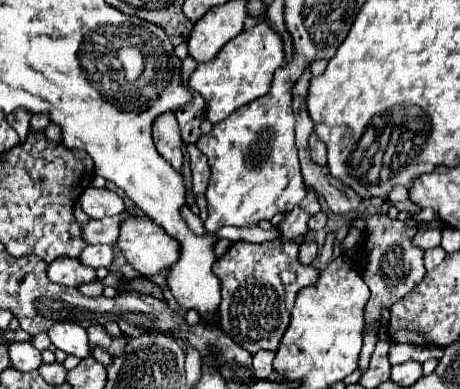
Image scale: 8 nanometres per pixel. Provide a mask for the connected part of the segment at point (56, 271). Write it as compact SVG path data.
M60 258L50 264L48 278L56 284L78 288L80 284L96 280L96 270L84 268L84 264L80 264L80 260L76 258Z

